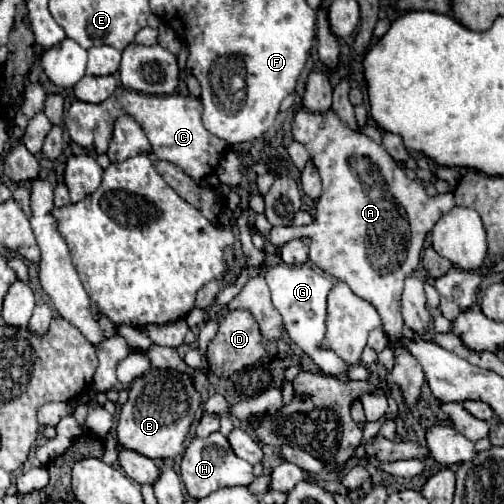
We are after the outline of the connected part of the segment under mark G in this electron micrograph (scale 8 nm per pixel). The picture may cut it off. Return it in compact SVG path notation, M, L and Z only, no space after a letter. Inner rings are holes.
M310 261L294 266L294 268L288 268L284 264L264 266L262 274L264 274L264 278L270 286L272 302L274 302L276 310L280 312L280 316L284 320L284 328L288 332L288 338L294 344L298 344L316 362L316 366L324 374L344 380L344 374L348 370L346 362L340 360L334 352L322 348L322 340L324 340L324 334L326 334L326 296L338 280L326 274L326 272L322 272Z

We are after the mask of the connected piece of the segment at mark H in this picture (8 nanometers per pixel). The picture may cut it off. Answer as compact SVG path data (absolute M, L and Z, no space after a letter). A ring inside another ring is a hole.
M214 432L206 438L194 438L190 442L190 446L186 448L180 468L182 468L182 482L184 482L190 498L198 498L198 500L206 498L210 492L216 492L220 488L250 484L256 478L252 474L252 466L232 452L228 438L222 436L220 432Z

